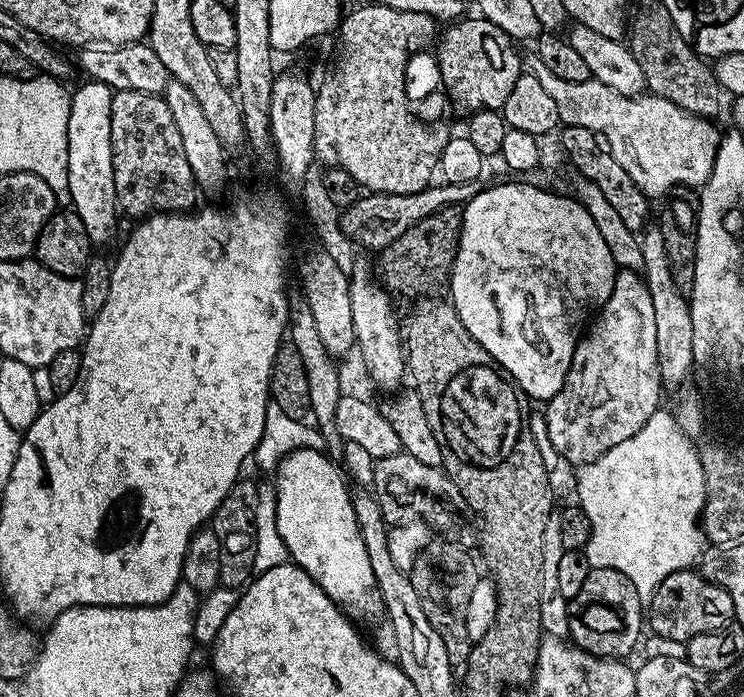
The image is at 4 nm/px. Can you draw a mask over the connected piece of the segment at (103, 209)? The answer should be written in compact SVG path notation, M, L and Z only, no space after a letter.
M89 79L77 92L71 93L68 146L69 146L69 190L67 199L71 207L82 218L82 226L86 226L86 234L92 239L93 245L104 244L116 232L116 216L118 205L114 190L114 158L110 142L110 110L112 109L112 89L100 81Z

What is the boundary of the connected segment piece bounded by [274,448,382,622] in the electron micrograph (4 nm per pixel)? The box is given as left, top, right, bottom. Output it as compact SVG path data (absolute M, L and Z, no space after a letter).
M308 448L295 449L280 461L274 472L278 534L285 543L291 563L306 570L306 574L322 586L324 593L344 611L349 620L372 620L382 612L380 592L376 588L374 570L370 570L370 554L366 554L366 546L354 518L352 492L344 485L345 477L341 469L337 465L336 469L331 463L335 464L323 451Z

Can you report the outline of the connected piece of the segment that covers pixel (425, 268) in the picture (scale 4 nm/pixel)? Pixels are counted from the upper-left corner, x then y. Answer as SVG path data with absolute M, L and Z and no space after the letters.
M449 206L422 218L402 238L394 238L390 246L379 253L378 280L389 293L417 292L417 297L440 298L449 291L452 267L460 245L460 231L464 213L459 207Z

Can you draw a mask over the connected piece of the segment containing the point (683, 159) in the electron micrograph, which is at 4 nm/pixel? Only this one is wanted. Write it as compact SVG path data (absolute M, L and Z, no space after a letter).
M529 59L526 64L527 71L542 82L542 87L554 98L554 106L558 106L560 124L564 126L586 126L586 130L594 130L606 138L614 158L618 158L618 166L634 178L638 190L642 190L649 198L664 198L671 190L678 187L691 190L699 189L710 178L716 155L720 149L722 132L715 128L711 119L703 116L692 116L682 111L674 102L661 96L641 94L639 96L623 96L618 90L610 90L602 82L591 79L586 82L565 82L557 78L540 60Z

